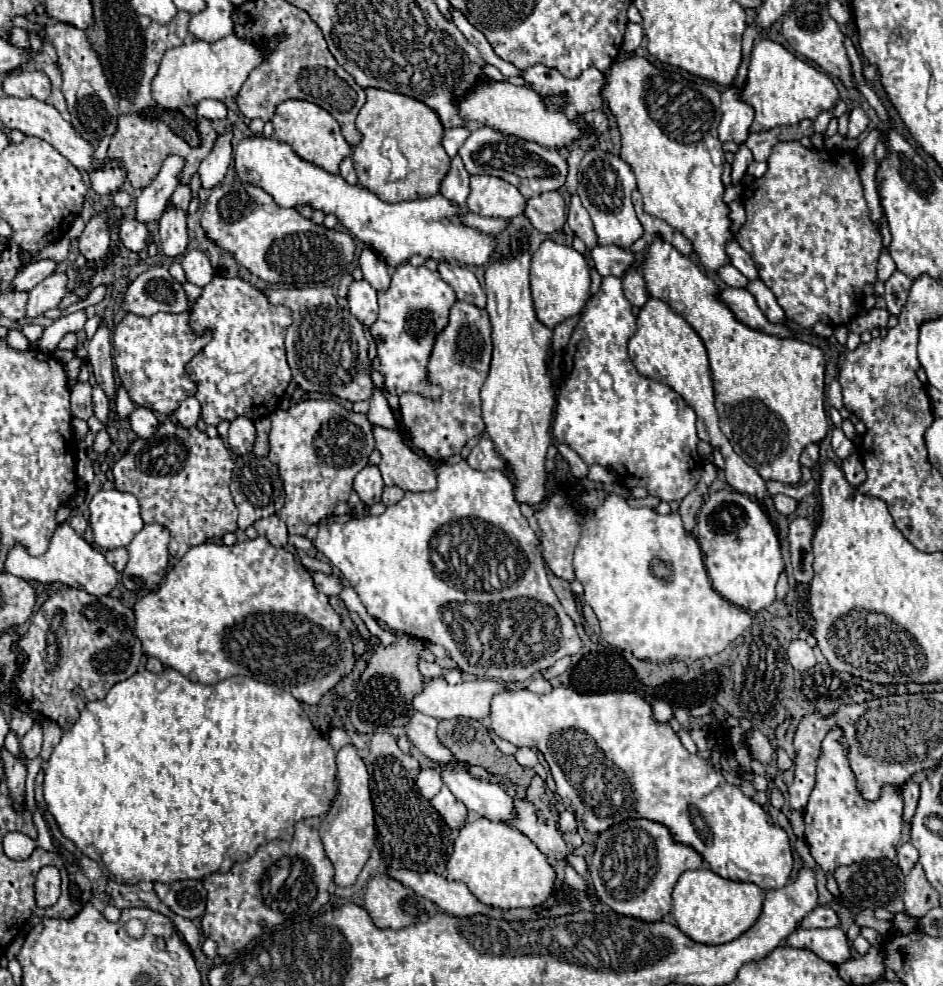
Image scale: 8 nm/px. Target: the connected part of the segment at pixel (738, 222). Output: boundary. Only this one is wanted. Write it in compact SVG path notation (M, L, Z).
M735 200L735 202L731 202L729 204L729 208L731 208L731 220L733 220L733 232L737 232L743 224L745 224L745 208L743 208L743 204L739 202L739 200Z

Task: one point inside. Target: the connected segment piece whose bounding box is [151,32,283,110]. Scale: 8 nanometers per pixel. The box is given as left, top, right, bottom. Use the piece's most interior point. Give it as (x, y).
(196, 70)

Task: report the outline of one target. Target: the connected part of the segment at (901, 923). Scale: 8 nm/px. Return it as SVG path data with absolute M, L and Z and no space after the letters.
M904 912L898 913L895 916L893 924L898 932L902 934L907 934L918 928L918 921L915 918L908 916Z

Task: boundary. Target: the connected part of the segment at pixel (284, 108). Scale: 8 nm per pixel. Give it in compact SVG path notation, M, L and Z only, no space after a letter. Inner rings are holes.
M285 100L277 104L277 110L271 118L275 128L275 138L281 142L287 142L293 152L299 158L305 158L307 162L313 162L315 166L321 166L329 174L339 174L339 164L345 156L351 156L351 146L341 134L341 128L337 126L337 120L323 110L321 106L305 100Z

